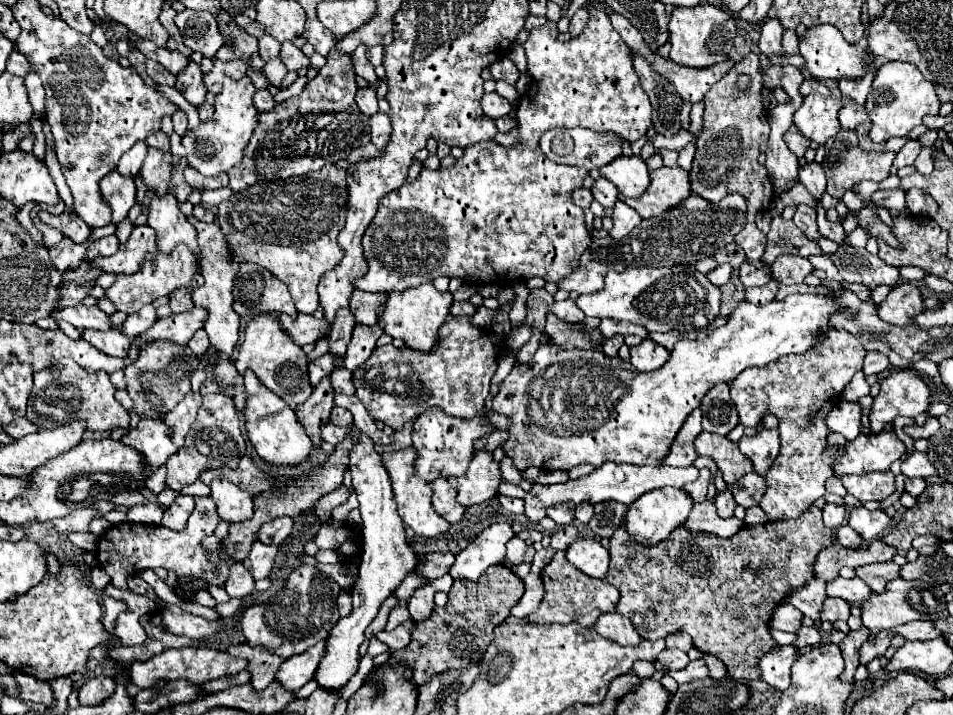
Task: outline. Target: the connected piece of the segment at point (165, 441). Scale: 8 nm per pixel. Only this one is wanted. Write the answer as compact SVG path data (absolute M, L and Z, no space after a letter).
M150 418L140 420L138 426L130 428L120 442L142 452L142 460L146 464L140 480L142 484L156 468L160 468L168 460L168 456L176 452L174 444L170 444L170 436L166 436L166 426L160 420L150 420Z

